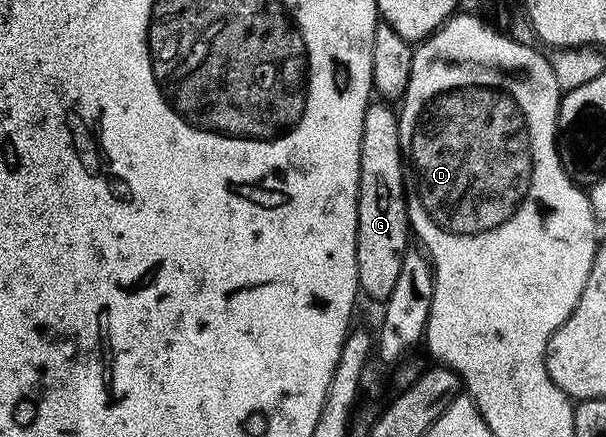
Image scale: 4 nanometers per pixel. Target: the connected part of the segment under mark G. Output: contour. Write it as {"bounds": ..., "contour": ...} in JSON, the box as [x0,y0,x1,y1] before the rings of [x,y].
{"bounds":[356,102,410,301],"contour":[[[369,102],[362,121],[360,150],[360,200],[356,230],[356,268],[360,291],[383,301],[394,293],[402,257],[410,250],[408,206],[404,200],[406,164],[400,148],[400,117],[387,102]]]}

